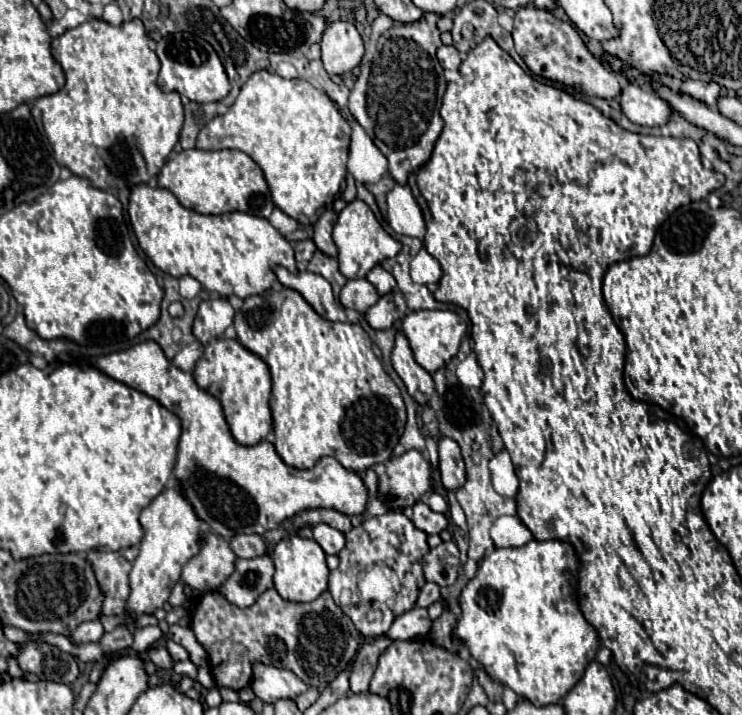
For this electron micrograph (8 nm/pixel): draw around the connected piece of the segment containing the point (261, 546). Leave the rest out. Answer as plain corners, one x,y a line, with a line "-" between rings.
239,534
231,538
231,548
237,554
237,558
253,558
253,556
265,556
267,554
267,542
259,534

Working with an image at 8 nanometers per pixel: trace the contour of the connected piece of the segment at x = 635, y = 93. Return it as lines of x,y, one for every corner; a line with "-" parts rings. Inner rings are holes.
625,84
621,90
621,108
625,116
641,126
661,126
669,122
673,110
665,100
659,100
655,92
637,84

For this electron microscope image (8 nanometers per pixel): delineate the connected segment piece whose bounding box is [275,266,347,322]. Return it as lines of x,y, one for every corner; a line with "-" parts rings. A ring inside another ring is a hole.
275,268
275,274
279,282
291,290
301,292
301,296
309,302
309,306
325,320
331,322
347,322
345,310
339,302
333,298
331,284
313,272
301,272
301,274
291,274
287,268

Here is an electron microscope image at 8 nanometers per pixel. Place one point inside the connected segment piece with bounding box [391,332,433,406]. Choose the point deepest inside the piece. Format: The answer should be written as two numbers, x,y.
419,383

